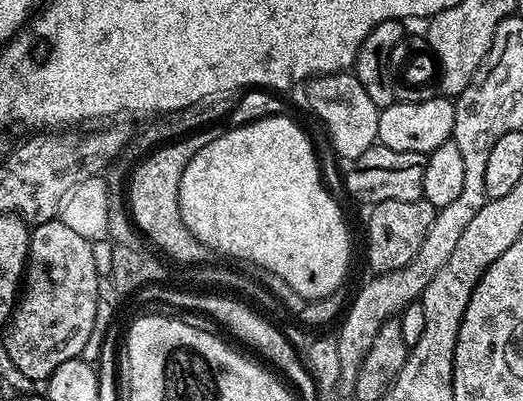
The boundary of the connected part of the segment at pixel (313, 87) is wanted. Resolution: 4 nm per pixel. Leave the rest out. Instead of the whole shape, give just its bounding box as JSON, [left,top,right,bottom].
[307,71,380,162]

